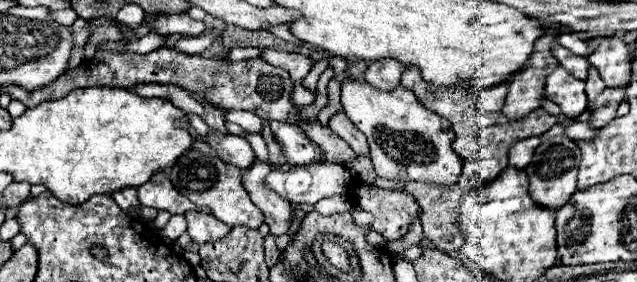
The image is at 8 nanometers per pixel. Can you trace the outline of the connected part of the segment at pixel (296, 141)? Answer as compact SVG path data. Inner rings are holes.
M264 121L270 125L276 141L282 145L286 161L290 165L308 165L320 161L320 147L306 137L298 123L282 123L282 121Z

